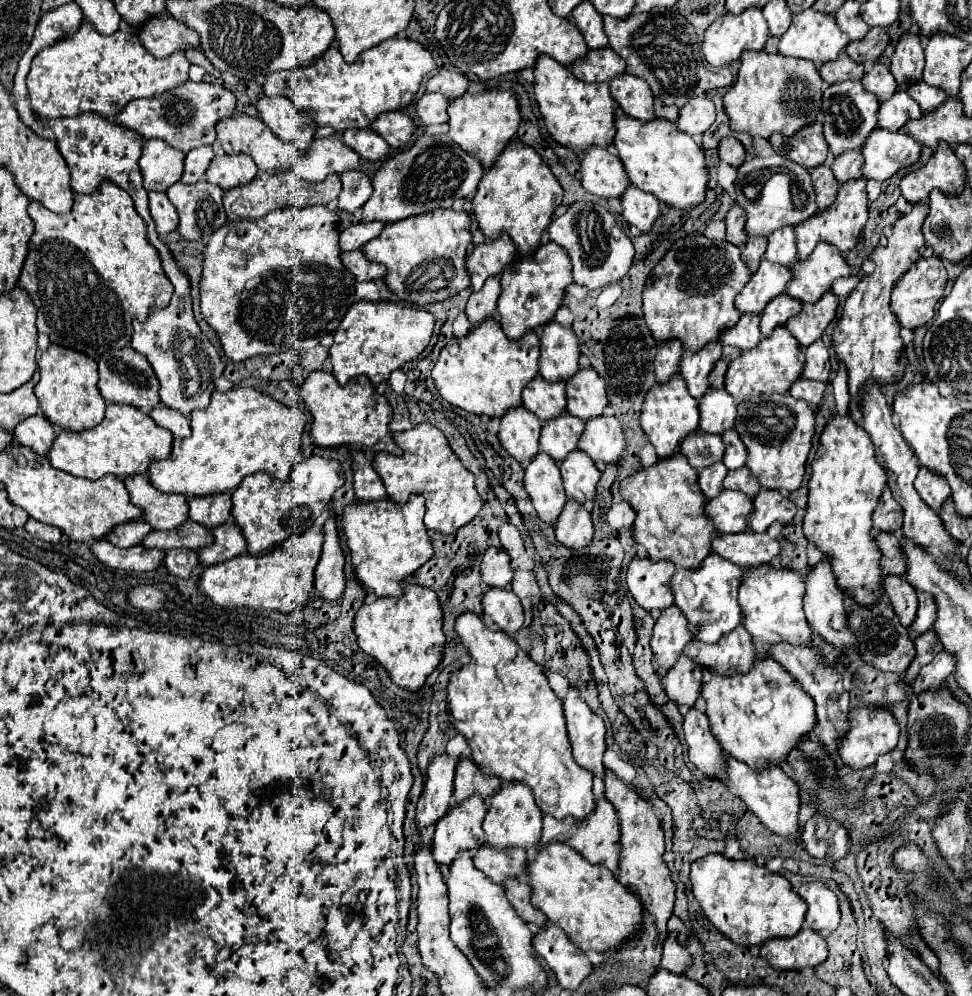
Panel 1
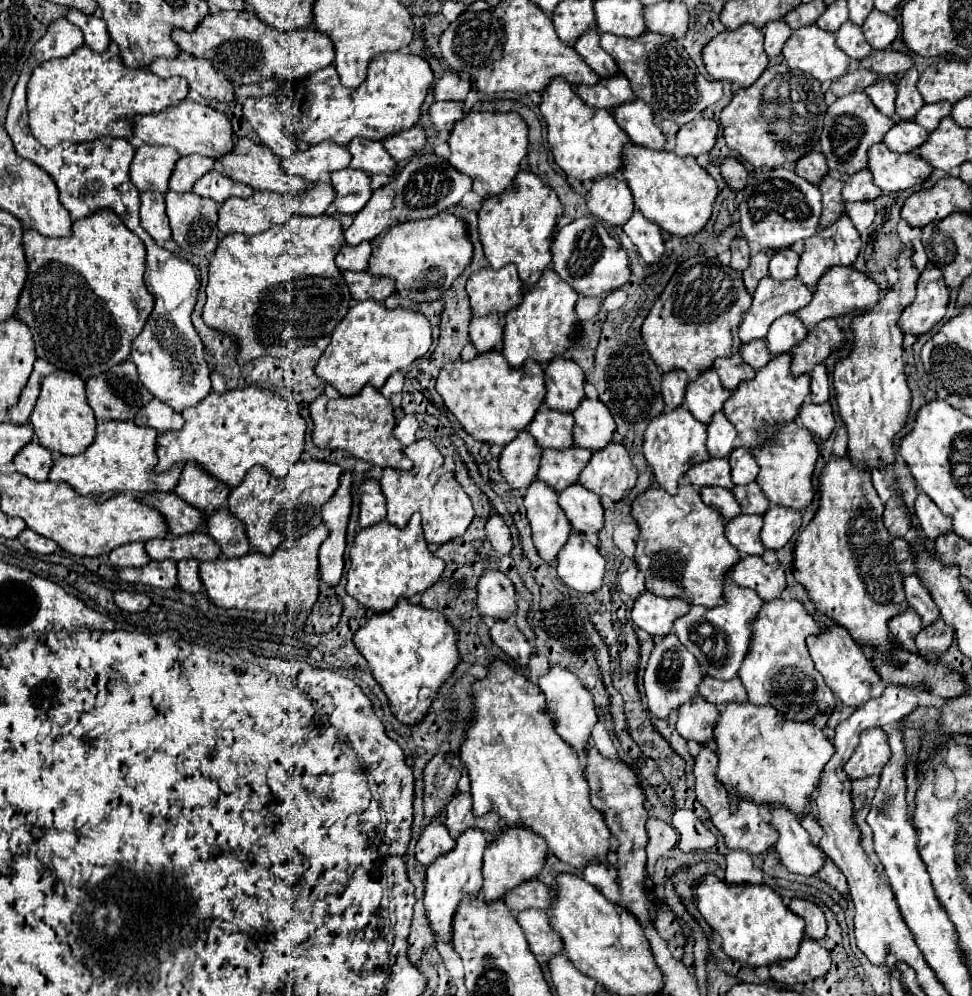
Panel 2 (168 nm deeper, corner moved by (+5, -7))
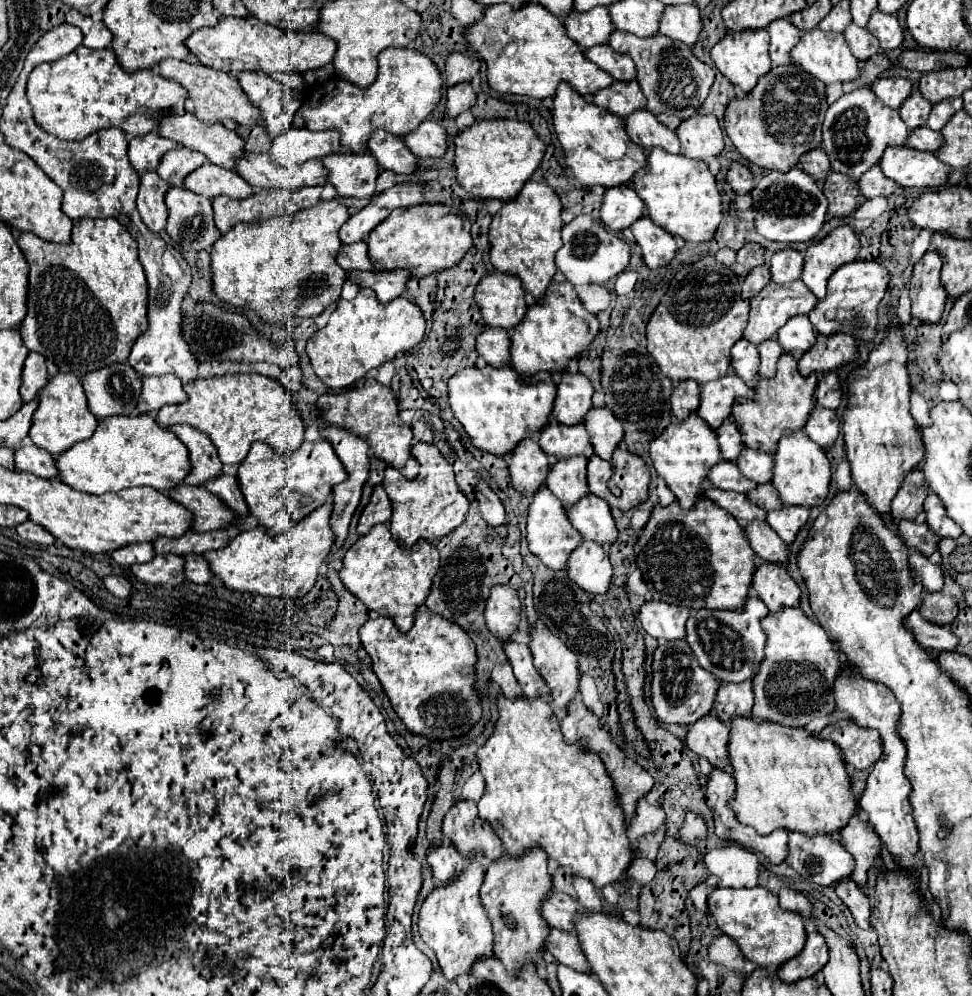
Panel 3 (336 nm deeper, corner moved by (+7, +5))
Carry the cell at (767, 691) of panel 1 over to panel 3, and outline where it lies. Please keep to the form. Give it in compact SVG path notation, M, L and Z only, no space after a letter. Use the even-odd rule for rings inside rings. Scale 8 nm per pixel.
M740 715L730 721L728 755L736 779L736 793L728 805L744 825L754 827L760 835L778 827L802 833L832 833L856 813L858 801L850 793L850 777L840 749L832 741L818 739L806 727L786 727Z

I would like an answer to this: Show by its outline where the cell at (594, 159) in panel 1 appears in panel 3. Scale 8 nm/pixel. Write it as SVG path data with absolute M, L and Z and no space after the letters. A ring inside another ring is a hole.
M628 185L608 187L604 191L600 217L612 231L622 231L630 227L636 219L644 215L644 203Z

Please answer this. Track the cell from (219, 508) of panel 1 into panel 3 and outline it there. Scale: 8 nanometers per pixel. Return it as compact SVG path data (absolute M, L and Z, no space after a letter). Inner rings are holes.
M174 425L168 429L176 433L176 437L188 447L190 453L192 469L184 479L186 485L204 485L206 481L222 475L222 463L218 459L218 451L206 435L202 435L190 425Z

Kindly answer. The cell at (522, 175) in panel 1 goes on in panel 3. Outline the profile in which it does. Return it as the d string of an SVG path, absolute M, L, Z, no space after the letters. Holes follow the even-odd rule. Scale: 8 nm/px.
M530 179L522 191L502 205L502 209L492 217L490 223L490 261L496 269L504 273L516 273L522 281L522 287L532 293L536 299L542 299L548 283L556 273L554 255L560 249L560 219L562 203L554 189L548 183L538 183Z

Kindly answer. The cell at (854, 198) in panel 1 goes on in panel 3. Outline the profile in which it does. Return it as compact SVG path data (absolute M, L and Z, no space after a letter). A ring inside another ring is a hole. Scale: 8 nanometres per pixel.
M850 225L832 229L824 239L812 243L804 253L802 281L806 287L822 299L826 295L826 281L834 269L856 259L860 241Z

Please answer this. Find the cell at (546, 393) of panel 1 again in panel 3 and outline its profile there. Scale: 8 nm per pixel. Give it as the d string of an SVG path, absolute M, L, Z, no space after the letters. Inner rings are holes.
M548 423L538 431L540 447L558 459L570 455L586 455L590 457L594 449L590 447L590 437L582 423L564 425L564 423Z

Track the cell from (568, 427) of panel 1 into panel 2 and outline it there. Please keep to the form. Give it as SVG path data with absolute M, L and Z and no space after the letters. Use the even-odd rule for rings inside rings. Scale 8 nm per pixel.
M570 447L564 451L544 449L538 479L548 483L556 493L560 493L564 487L578 483L580 471L586 467L590 457L592 453L580 447Z

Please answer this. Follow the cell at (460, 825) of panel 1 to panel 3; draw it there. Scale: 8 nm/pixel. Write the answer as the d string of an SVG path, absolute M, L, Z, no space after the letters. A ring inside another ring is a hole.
M480 851L468 857L462 873L456 875L450 883L440 883L438 887L434 887L424 899L418 913L418 933L422 941L436 951L436 959L448 979L456 979L460 973L470 971L470 965L476 957L492 955L490 921L486 919L478 897L484 879L482 859L484 855Z

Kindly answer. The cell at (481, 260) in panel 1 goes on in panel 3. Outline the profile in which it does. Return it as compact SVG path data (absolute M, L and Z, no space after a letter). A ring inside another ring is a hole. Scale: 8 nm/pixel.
M488 271L478 283L474 301L486 325L512 329L526 313L526 291L514 273Z

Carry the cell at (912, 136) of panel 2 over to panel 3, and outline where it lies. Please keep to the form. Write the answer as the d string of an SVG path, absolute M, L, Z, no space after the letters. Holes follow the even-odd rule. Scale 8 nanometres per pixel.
M916 127L908 133L908 147L920 151L936 151L942 145L942 135L930 127Z

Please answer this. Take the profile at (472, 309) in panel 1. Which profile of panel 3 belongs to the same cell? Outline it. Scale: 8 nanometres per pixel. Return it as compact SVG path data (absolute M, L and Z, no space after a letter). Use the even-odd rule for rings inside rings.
M486 325L476 337L476 353L486 359L488 365L508 365L510 363L510 335L502 327Z

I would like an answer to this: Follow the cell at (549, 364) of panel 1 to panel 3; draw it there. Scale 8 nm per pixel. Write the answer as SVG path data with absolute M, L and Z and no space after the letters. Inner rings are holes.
M564 371L560 383L556 385L552 417L566 425L582 423L586 411L592 407L592 393L594 387L586 375Z

